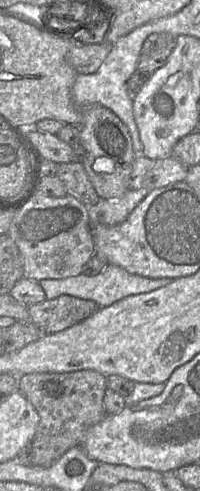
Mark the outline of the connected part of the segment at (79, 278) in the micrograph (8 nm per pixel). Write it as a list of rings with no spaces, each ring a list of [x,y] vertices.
[[[108,264],[101,273],[95,276],[79,274],[65,279],[44,279],[38,282],[43,288],[47,300],[57,298],[60,295],[70,295],[81,299],[92,300],[97,303],[100,308],[104,308],[130,295],[147,293],[163,287],[169,284],[173,279],[175,278],[144,277],[129,273],[120,266]]]

